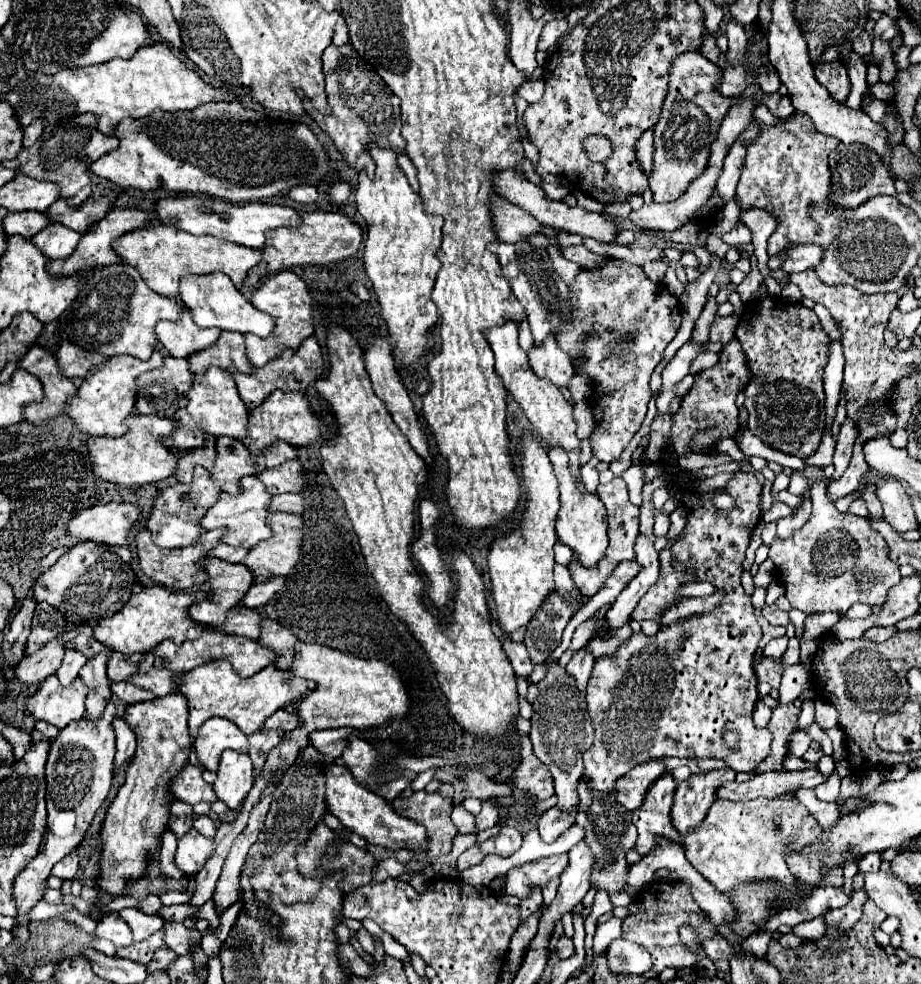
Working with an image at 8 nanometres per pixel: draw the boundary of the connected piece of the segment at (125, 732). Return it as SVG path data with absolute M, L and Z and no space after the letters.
M121 717L113 719L113 731L117 737L117 755L115 755L113 773L117 775L121 771L121 767L135 755L137 745L135 745L135 733L131 731L131 727Z

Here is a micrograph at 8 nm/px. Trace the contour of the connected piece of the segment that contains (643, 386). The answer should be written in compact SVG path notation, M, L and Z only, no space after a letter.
M605 259L603 267L593 271L581 269L581 273L577 273L575 281L569 285L569 299L571 299L571 321L559 327L557 345L569 355L571 363L579 363L575 373L585 375L593 381L593 395L587 399L595 417L595 429L589 435L591 451L599 461L611 463L623 453L623 449L639 431L647 415L647 405L653 397L649 389L649 377L657 367L657 363L663 359L665 347L671 343L671 339L681 327L679 299L673 297L661 283L649 281L639 265L621 259Z

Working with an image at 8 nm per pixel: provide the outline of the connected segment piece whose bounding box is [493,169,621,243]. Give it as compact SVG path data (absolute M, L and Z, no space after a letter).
M505 169L505 171L499 171L495 177L493 177L493 185L495 185L495 193L503 199L507 199L509 203L517 205L517 207L523 207L531 217L535 217L541 225L547 225L547 227L553 227L553 229L559 229L559 231L565 231L565 233L577 233L581 237L591 237L599 243L615 243L617 235L619 235L619 223L603 213L589 213L581 207L569 207L567 203L563 201L553 201L545 195L545 191L531 183L523 173L515 171L515 169Z

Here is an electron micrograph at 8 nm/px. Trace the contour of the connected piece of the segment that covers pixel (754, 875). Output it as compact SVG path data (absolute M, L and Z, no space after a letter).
M781 795L775 799L755 799L755 801L741 801L733 803L729 799L717 799L709 809L707 817L683 837L683 849L687 861L721 893L731 893L741 883L751 881L779 881L791 893L789 907L801 903L803 895L809 891L801 891L795 887L795 879L791 877L785 851L787 849L803 849L815 841L821 833L821 825L817 819L807 811L805 805L797 801L795 795Z

